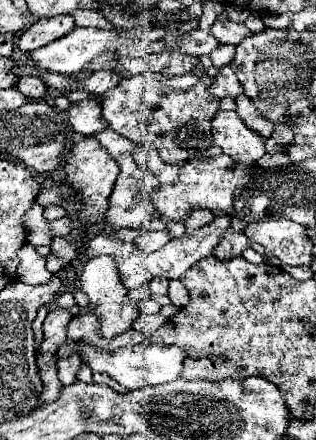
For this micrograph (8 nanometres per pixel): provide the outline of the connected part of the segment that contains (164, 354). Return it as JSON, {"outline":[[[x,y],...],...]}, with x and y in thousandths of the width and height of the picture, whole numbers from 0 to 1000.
{"outline":[[[206,775],[187,789],[180,807],[212,816],[225,802],[244,802],[263,816],[263,825],[288,834],[294,848],[332,848],[402,884],[446,884],[446,880],[503,875],[503,870],[528,870],[528,866],[560,861],[573,852],[573,825],[592,811],[592,802],[573,798],[566,789],[503,784],[503,780],[472,780],[472,775],[453,775],[440,784],[383,789],[364,798],[326,798],[326,793],[313,793],[288,780],[269,780],[269,775]]]}

